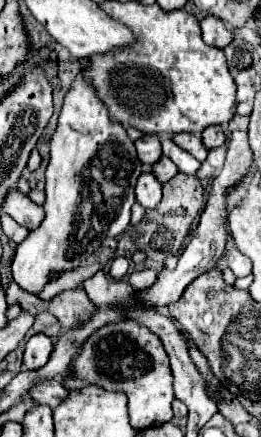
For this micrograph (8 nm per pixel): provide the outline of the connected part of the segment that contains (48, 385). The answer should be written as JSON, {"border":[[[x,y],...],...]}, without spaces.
{"border":[[[57,375],[55,379],[45,379],[45,381],[37,381],[37,385],[33,385],[33,389],[29,389],[29,395],[33,399],[33,403],[39,405],[49,405],[51,409],[55,409],[63,397],[67,397],[67,389],[61,383],[61,375]]]}

